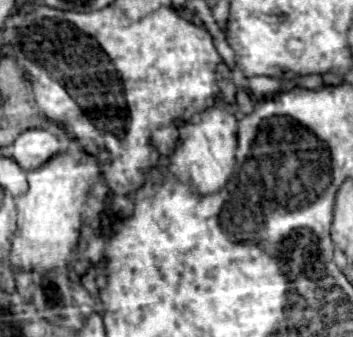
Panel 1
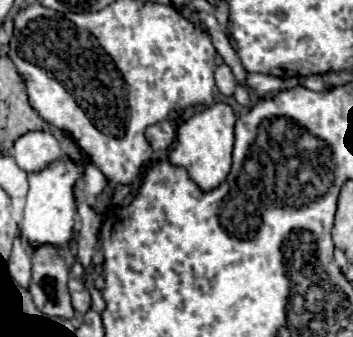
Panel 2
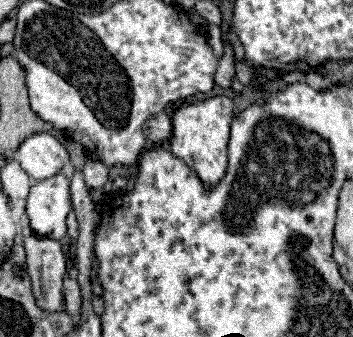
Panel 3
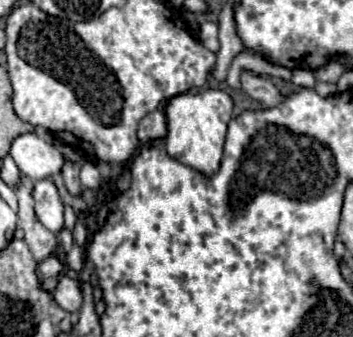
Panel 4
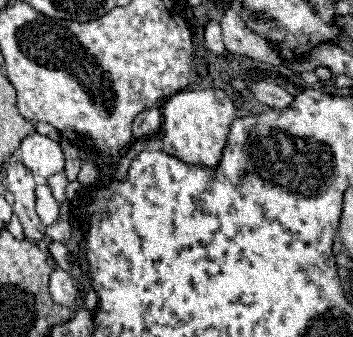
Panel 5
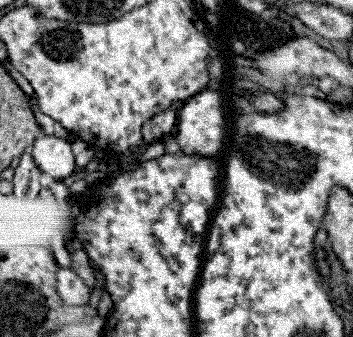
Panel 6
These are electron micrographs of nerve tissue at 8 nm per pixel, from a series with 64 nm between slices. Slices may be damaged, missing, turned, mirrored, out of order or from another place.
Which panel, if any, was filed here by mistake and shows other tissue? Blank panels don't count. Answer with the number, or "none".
none

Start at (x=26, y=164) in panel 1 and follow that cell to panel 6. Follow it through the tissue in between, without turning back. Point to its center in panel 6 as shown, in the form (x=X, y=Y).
(x=53, y=155)

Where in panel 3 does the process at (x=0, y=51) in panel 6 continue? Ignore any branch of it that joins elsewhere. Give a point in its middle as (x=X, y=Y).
(x=6, y=30)

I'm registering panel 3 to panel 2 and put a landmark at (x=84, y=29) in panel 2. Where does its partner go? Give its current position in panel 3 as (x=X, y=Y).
(x=89, y=27)

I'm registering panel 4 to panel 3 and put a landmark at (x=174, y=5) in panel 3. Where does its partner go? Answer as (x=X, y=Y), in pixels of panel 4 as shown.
(x=163, y=6)

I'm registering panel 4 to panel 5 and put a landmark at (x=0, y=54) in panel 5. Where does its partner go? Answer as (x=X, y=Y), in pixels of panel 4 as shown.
(x=1, y=55)

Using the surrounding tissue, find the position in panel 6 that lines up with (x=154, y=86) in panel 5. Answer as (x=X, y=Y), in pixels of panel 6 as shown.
(x=174, y=90)

